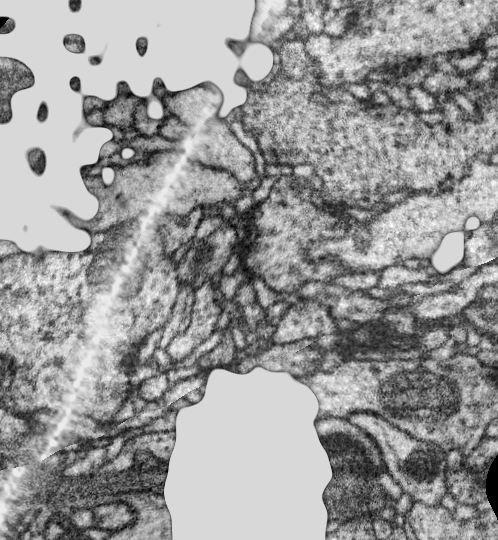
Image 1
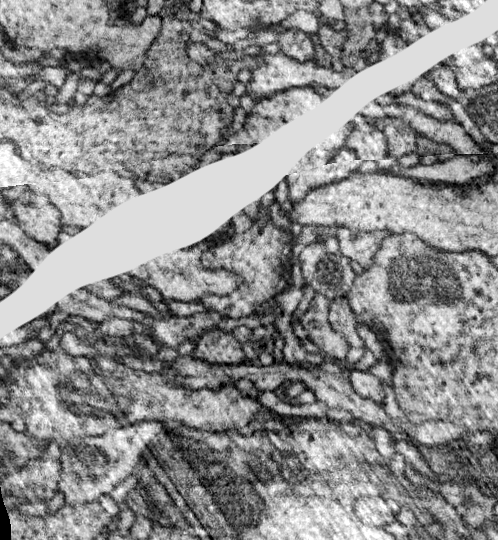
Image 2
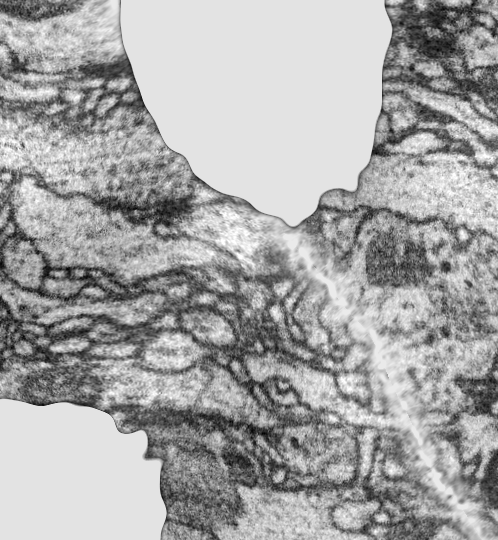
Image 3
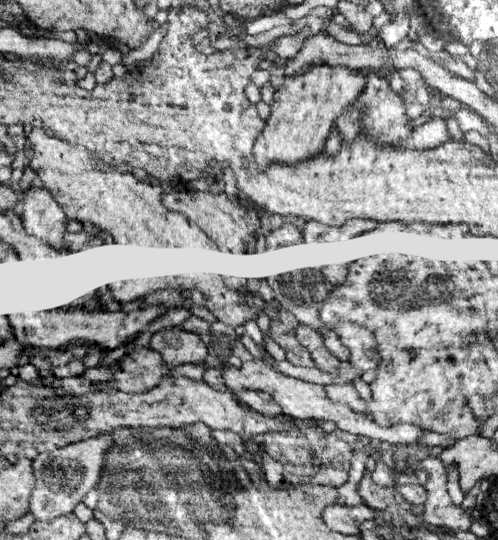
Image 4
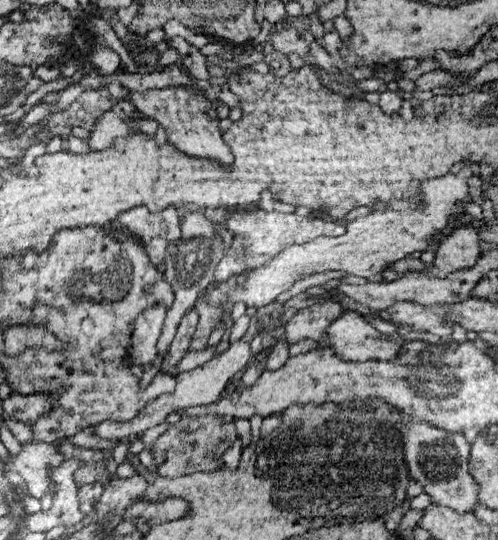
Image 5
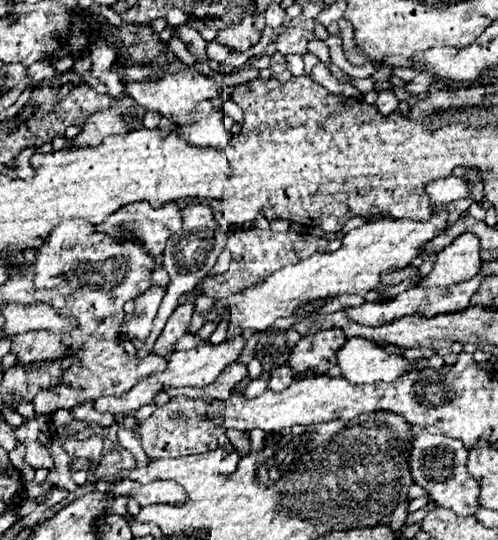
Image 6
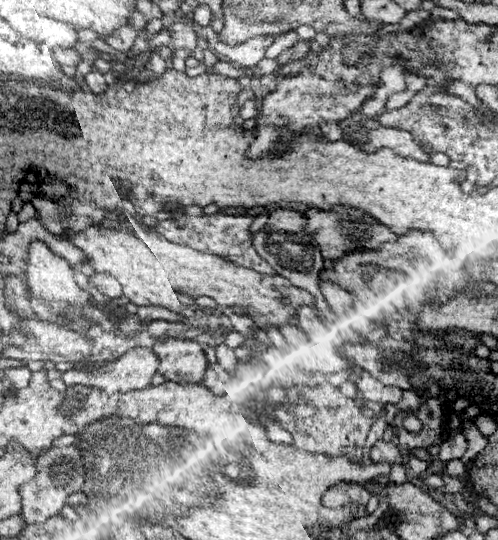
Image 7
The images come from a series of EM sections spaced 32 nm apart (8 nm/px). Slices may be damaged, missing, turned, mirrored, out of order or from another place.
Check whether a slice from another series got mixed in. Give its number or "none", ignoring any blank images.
none

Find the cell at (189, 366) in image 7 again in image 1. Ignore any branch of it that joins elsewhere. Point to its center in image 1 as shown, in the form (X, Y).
(300, 321)

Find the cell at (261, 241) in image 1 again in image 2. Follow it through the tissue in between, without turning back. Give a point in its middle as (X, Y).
(262, 256)

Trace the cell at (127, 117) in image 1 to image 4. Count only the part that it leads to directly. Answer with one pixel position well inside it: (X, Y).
(417, 96)

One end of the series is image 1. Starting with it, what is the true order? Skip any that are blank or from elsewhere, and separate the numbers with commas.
1, 2, 3, 4, 5, 6, 7

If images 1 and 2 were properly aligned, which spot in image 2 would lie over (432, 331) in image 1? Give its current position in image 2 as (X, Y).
(86, 327)

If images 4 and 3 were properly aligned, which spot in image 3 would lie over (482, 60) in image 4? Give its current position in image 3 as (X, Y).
(482, 84)

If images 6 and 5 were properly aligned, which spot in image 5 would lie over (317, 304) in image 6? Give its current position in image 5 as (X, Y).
(317, 281)

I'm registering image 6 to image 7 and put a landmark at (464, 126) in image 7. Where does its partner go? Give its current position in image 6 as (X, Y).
(36, 110)

